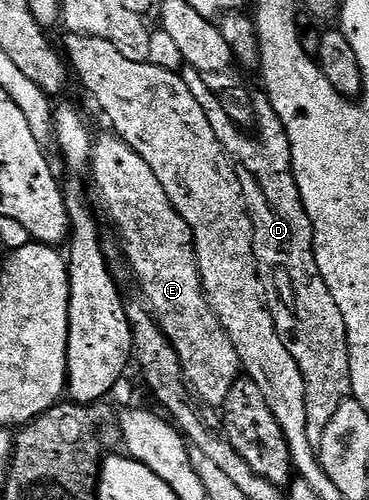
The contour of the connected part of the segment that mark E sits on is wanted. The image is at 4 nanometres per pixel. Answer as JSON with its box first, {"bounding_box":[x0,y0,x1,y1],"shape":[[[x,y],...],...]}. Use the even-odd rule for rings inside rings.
{"bounding_box":[89,131,242,406],"shape":[[[106,131],[94,140],[89,171],[117,228],[125,261],[145,296],[141,296],[144,304],[177,352],[189,389],[206,406],[224,406],[227,391],[242,372],[241,360],[205,300],[186,220],[175,211],[151,167],[117,134]]]}

